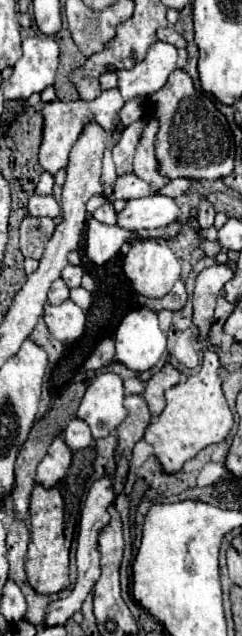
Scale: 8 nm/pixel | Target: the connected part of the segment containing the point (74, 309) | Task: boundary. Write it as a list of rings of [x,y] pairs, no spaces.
[[[66,300],[62,304],[44,304],[44,322],[54,338],[60,342],[74,342],[82,336],[86,316],[80,306],[76,306],[72,300]]]

